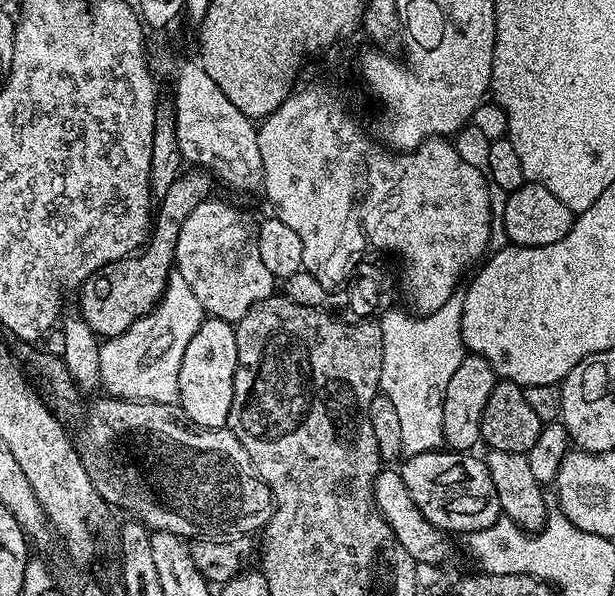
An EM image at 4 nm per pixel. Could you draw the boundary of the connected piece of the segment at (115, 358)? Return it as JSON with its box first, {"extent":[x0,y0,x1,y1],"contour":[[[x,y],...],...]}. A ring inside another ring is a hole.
{"extent":[100,274,206,405],"contour":[[[178,274],[168,277],[164,296],[148,315],[130,326],[121,336],[105,339],[100,346],[100,383],[109,397],[121,400],[152,400],[175,405],[179,401],[178,376],[186,345],[206,319],[202,302]]]}

